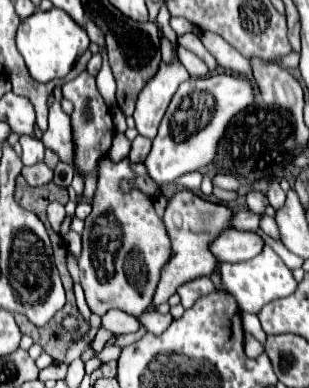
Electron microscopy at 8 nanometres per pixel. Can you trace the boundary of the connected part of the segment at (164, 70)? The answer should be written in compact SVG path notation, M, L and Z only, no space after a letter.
M172 59L170 63L164 61L160 63L158 73L146 83L146 87L138 95L134 111L138 134L154 139L172 95L176 93L178 85L188 77L190 75L186 67L180 63L180 59Z

